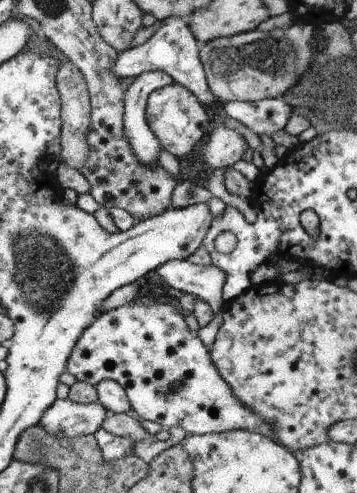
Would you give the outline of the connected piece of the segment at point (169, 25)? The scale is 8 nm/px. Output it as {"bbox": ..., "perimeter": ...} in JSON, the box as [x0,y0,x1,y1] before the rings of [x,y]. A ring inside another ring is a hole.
{"bbox":[111,16,222,127],"perimeter":[[[178,16],[164,18],[163,24],[157,30],[159,32],[153,38],[149,38],[149,42],[137,46],[137,48],[129,48],[118,55],[117,60],[111,66],[111,72],[117,78],[133,78],[133,76],[139,76],[143,72],[155,72],[155,70],[167,72],[175,80],[175,83],[182,84],[195,94],[201,104],[209,110],[209,114],[213,118],[213,125],[216,127],[216,125],[220,124],[218,115],[222,115],[220,110],[221,102],[214,96],[207,84],[203,64],[199,58],[201,45],[195,40],[188,27],[187,19],[184,17],[179,18]]]}

